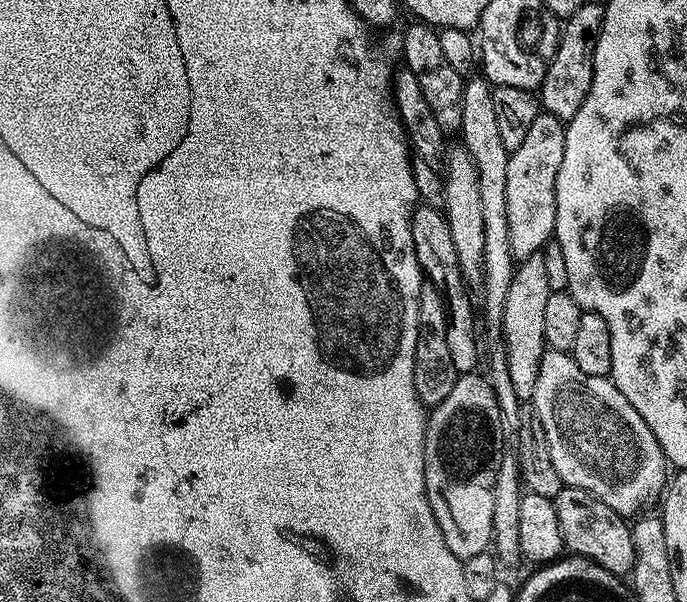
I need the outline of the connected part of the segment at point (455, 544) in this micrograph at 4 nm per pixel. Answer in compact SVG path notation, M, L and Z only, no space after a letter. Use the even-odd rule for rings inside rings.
M460 374L454 390L427 413L424 425L424 481L432 516L438 518L438 532L457 558L466 561L472 555L489 551L493 543L496 483L506 455L504 418L491 383L480 374Z

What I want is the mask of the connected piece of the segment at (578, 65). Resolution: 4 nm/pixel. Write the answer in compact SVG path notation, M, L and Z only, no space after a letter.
M586 2L574 14L570 14L562 24L556 41L556 53L548 64L544 81L538 89L538 99L543 109L552 116L565 122L578 114L578 106L586 102L586 94L590 94L590 82L594 70L594 50L602 30L604 21L604 4Z

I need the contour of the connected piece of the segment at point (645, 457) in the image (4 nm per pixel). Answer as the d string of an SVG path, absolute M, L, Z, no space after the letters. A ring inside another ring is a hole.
M545 351L542 358L542 366L538 374L538 386L534 390L531 403L536 404L536 416L539 423L546 430L546 442L550 446L550 458L554 461L554 468L558 470L558 474L563 478L565 485L569 488L581 488L592 495L599 498L602 502L606 502L606 506L610 506L618 515L625 518L636 518L641 514L647 513L649 510L661 503L662 497L670 483L670 465L666 454L662 450L662 446L658 442L658 438L654 438L654 430L650 430L650 426L646 426L646 422L642 418L642 414L638 414L638 410L634 410L634 406L630 406L630 402L626 402L626 394L622 394L616 389L616 385L612 383L607 376L591 376L590 374L582 374L582 370L578 370L578 366L572 361L571 355L567 352Z

